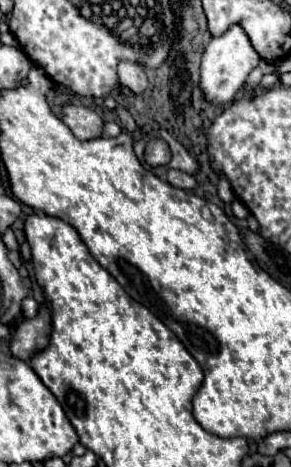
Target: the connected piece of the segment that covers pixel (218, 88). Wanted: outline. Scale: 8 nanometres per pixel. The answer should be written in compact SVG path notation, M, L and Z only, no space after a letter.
M231 25L221 37L213 37L209 45L203 51L201 59L201 89L203 95L211 103L229 103L235 99L235 93L243 87L249 73L259 63L259 53L253 49L247 33L241 29L241 25Z

